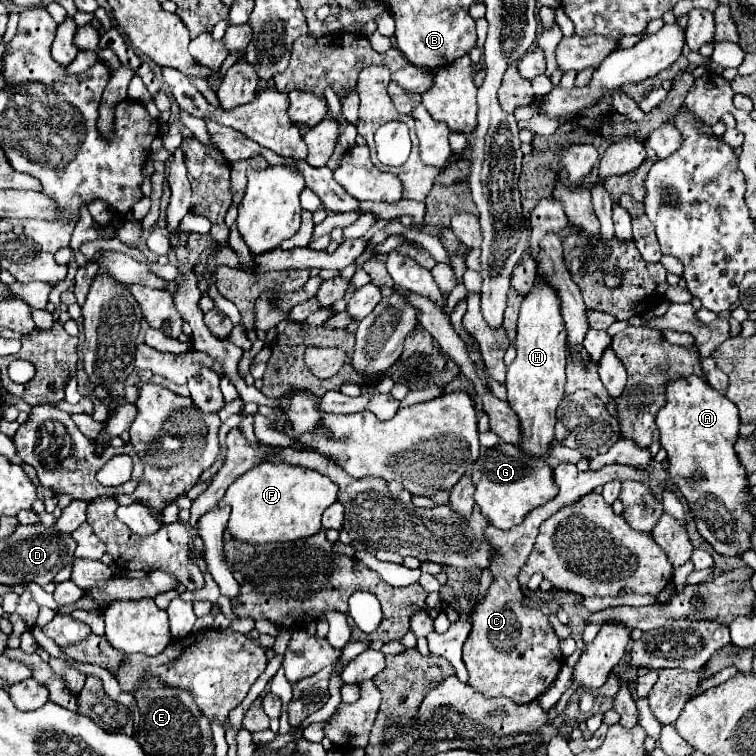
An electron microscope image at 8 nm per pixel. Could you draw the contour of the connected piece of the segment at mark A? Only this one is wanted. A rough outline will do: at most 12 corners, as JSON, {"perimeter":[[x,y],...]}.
{"perimeter":[[699,376],[655,422],[699,534],[749,550],[735,404]]}

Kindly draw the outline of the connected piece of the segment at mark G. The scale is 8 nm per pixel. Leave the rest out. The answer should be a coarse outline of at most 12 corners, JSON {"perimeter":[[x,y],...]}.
{"perimeter":[[507,442],[473,464],[475,502],[501,530],[557,492],[547,460]]}

